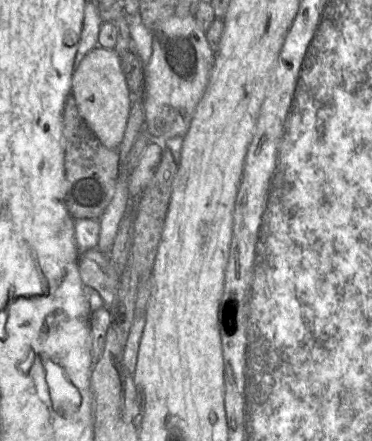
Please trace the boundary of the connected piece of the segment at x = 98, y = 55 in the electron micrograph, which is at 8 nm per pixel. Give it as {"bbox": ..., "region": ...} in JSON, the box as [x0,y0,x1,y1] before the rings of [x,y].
{"bbox":[71,45,131,149],"region":[[[99,45],[90,50],[75,67],[71,93],[80,116],[98,140],[109,149],[118,149],[126,130],[131,102],[121,60],[115,50]]]}

